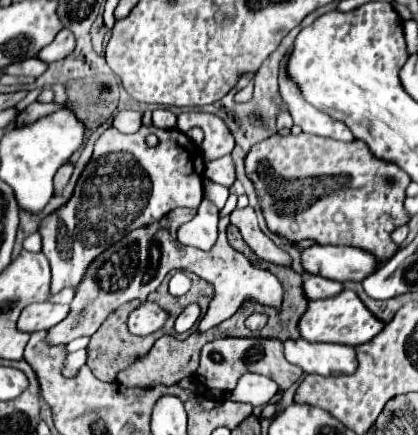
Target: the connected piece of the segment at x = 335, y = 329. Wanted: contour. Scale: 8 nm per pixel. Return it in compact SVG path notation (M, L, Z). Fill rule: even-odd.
M344 289L336 297L318 299L308 303L308 311L300 319L300 335L306 341L320 341L320 343L342 343L350 347L358 347L362 343L368 343L374 339L382 329L386 327L384 321L380 321L376 315L368 311L368 307L360 301L360 297L354 291Z

